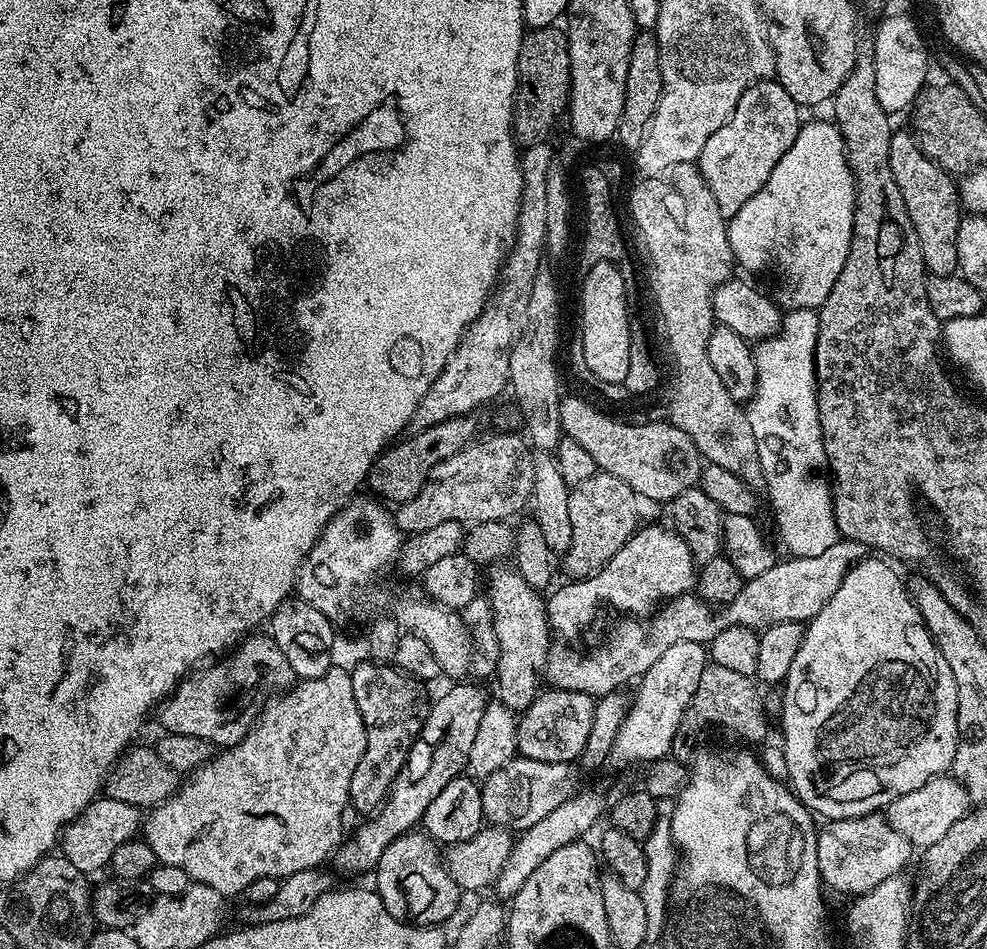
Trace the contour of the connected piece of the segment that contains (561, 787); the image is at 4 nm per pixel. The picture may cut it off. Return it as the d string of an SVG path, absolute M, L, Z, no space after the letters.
M517 755L516 759L494 770L494 774L490 774L480 784L485 821L516 834L526 831L534 826L534 822L542 822L542 818L550 814L550 810L558 810L562 802L576 795L578 785L575 771L577 769L572 764L534 762L534 758Z

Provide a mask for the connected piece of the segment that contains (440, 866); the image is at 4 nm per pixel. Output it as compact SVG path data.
M423 830L402 834L378 858L374 869L374 891L382 898L386 910L394 918L406 924L418 924L422 928L444 926L456 912L462 897L461 888L450 878L443 862L441 849L435 840Z

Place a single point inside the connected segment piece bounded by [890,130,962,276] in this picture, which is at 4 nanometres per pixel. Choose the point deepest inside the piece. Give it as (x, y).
(933, 201)

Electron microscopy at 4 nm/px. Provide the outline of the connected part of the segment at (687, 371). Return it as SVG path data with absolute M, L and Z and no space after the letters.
M695 163L670 166L637 181L628 196L627 215L630 220L640 220L640 227L635 230L638 240L648 240L647 246L652 248L652 264L656 264L656 296L660 296L660 308L664 308L664 320L668 320L664 328L668 328L668 340L672 340L672 352L676 352L676 381L672 384L667 419L678 426L678 430L690 434L694 446L698 446L707 463L730 470L730 474L753 490L763 489L764 471L758 442L754 438L754 426L750 426L747 411L726 392L726 387L722 386L721 379L710 366L710 358L706 358L706 342L714 327L712 291L728 280L734 269L726 218L722 210L718 210L718 202L714 202L714 194L710 194L710 186L706 186L704 175Z

